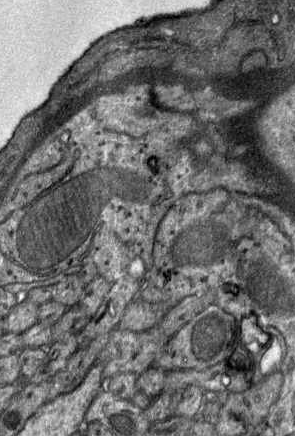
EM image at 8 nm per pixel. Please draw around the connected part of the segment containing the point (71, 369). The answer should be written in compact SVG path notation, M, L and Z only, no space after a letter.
M107 333L84 343L69 359L66 366L53 375L50 379L47 402L73 391L82 383L90 368L97 362L109 337L110 333Z

